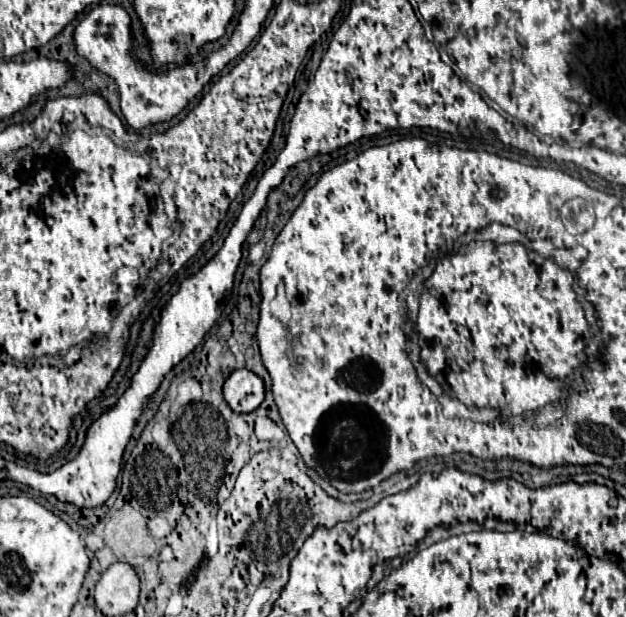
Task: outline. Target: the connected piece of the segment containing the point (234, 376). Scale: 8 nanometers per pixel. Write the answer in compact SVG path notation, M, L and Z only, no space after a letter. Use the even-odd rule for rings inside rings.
M247 369L233 371L223 383L223 397L235 413L251 413L265 397L263 381Z

